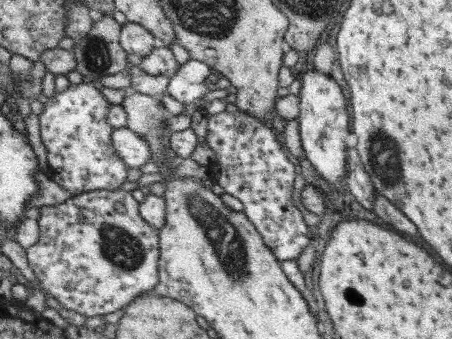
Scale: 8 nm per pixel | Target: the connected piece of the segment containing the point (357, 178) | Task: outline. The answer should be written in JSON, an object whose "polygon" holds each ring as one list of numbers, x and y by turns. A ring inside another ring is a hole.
{"polygon":[[353,145,348,150,347,156,347,174,344,176,344,186,355,200,365,210,373,208,373,198,375,198,375,190,367,172,359,160,358,154]]}

